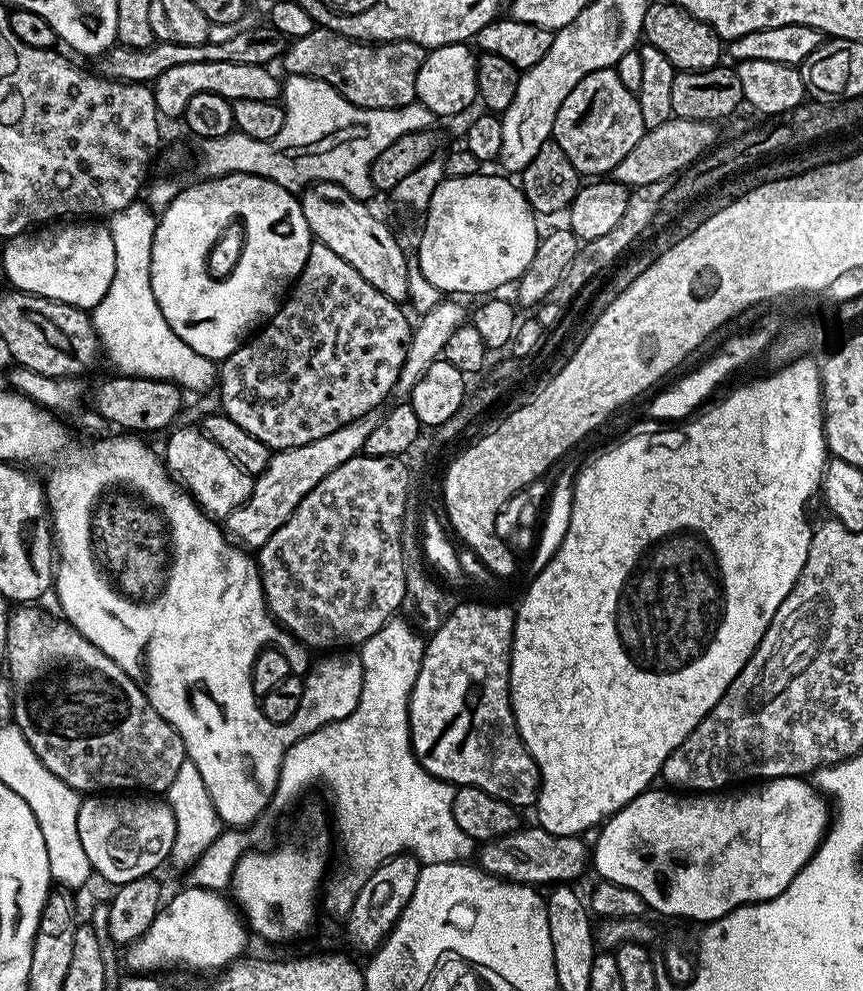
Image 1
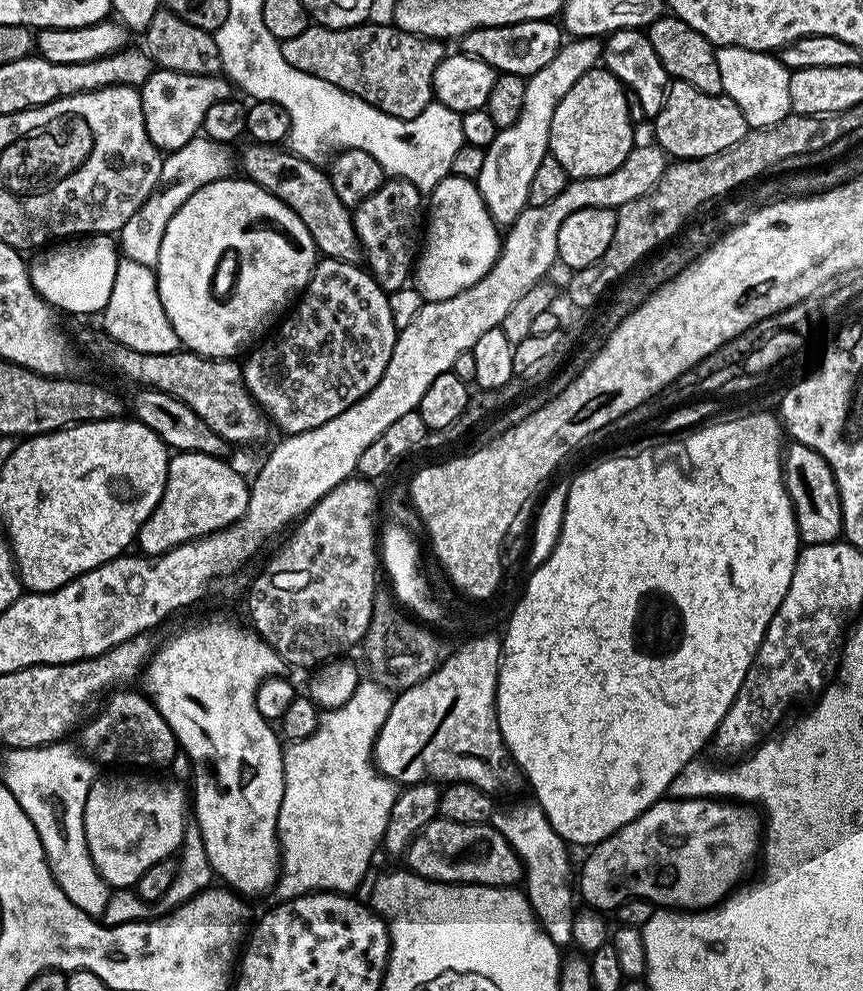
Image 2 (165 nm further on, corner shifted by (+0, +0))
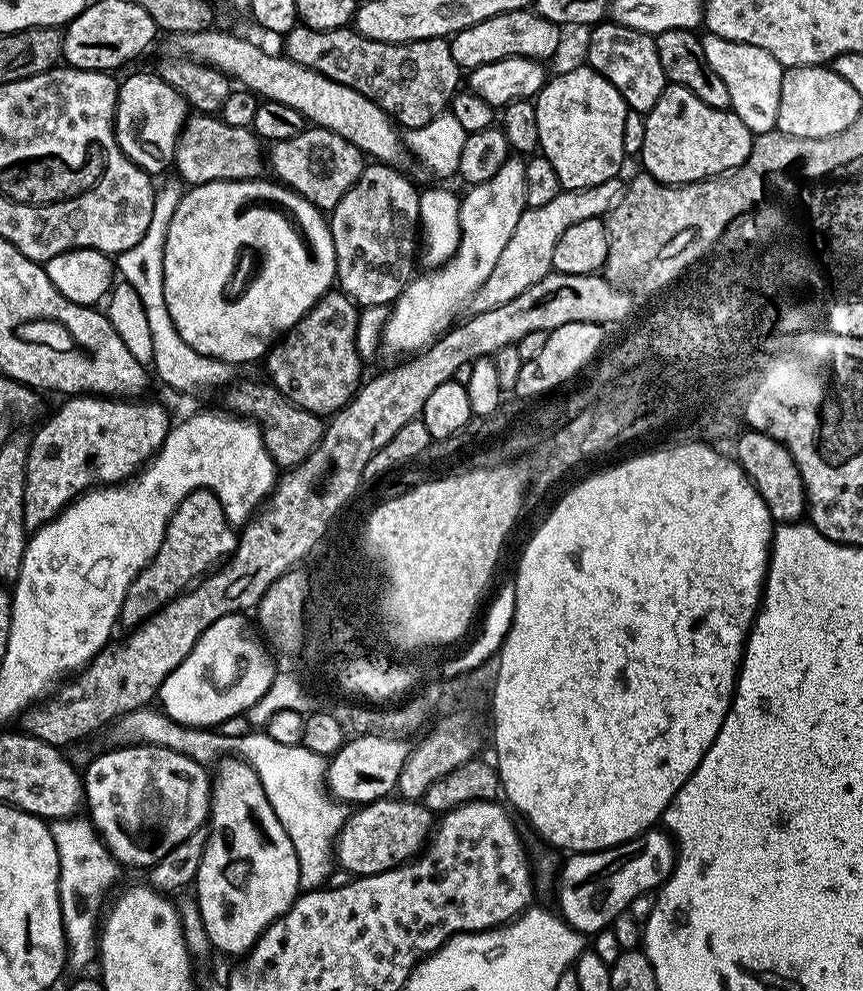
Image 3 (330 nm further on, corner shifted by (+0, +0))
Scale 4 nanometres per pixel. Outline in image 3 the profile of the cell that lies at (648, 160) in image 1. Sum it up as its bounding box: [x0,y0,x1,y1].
[470,179,622,313]

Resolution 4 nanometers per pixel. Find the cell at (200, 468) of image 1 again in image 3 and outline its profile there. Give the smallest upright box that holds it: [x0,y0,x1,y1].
[119,488,237,630]

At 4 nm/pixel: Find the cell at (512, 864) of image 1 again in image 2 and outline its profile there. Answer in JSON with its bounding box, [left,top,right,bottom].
[407,820,525,888]

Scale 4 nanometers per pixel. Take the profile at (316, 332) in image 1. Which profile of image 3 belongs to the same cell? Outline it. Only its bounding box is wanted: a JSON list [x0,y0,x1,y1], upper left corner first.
[267,290,362,418]

